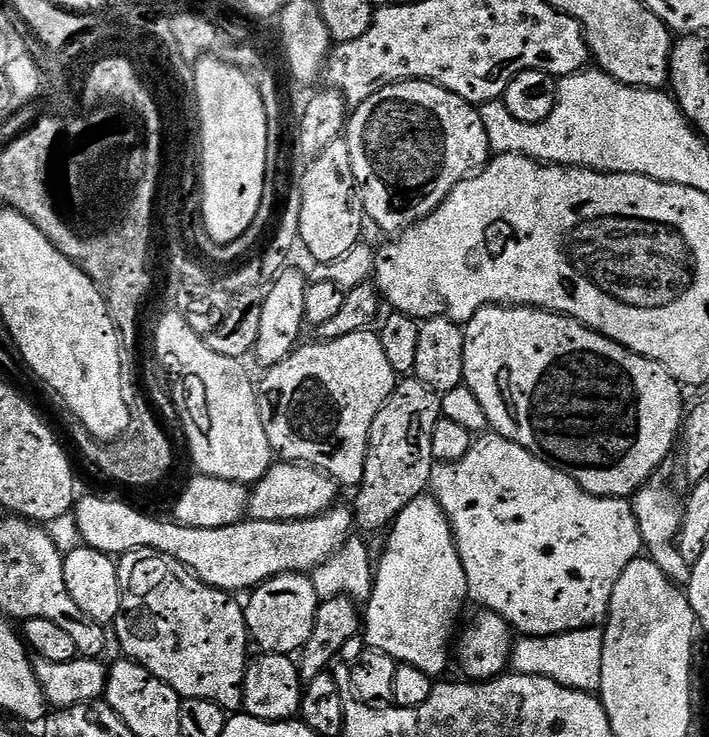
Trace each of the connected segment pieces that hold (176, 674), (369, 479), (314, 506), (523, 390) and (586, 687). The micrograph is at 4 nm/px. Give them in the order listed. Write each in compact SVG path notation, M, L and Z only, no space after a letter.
M135 548L133 552L126 552L119 557L118 567L120 569L120 589L122 590L122 606L118 610L118 618L114 625L116 636L120 639L120 648L125 657L133 660L135 664L140 664L154 678L166 682L184 700L209 700L214 702L219 708L223 708L225 713L232 714L244 706L244 672L248 669L250 655L250 637L246 618L244 617L244 604L235 595L223 592L221 588L211 588L208 584L203 584L191 568L186 567L182 562L178 562L170 554L162 554L158 550L149 548Z
M404 378L397 383L390 398L378 410L368 435L366 450L366 466L362 474L362 482L355 489L356 508L354 507L354 524L364 532L383 533L398 518L398 514L414 498L425 495L432 483L434 461L430 450L430 434L434 434L434 425L440 421L441 393L430 390L421 380Z
M276 462L257 484L251 485L247 515L253 520L266 522L309 520L311 516L324 515L337 503L336 491L336 481L317 468L310 468L306 464Z
M489 306L478 310L468 319L463 325L464 329L464 383L467 384L470 390L474 390L474 395L478 397L478 402L482 402L482 410L486 410L486 418L488 419L491 431L497 432L499 436L506 437L510 442L514 442L518 446L522 446L526 450L530 450L530 454L534 454L538 458L542 458L547 464L553 464L558 470L562 470L570 478L574 478L574 482L578 482L578 486L582 490L586 490L590 494L595 496L609 496L610 498L632 498L636 493L649 483L657 475L656 472L660 468L660 463L664 459L671 457L674 452L674 445L677 443L678 437L682 431L682 421L686 415L686 403L680 397L682 392L681 385L676 383L676 379L667 372L664 367L657 362L657 360L651 360L646 358L642 354L632 352L626 346L621 344L615 344L613 340L608 339L607 336L603 336L600 332L596 332L592 328L588 328L585 324L579 324L576 320L571 320L568 316L561 316L559 312L545 312L543 308L525 308L523 306Z
M600 626L553 636L520 636L512 646L510 668L523 676L550 678L567 688L596 694L602 682L603 649L604 629Z

